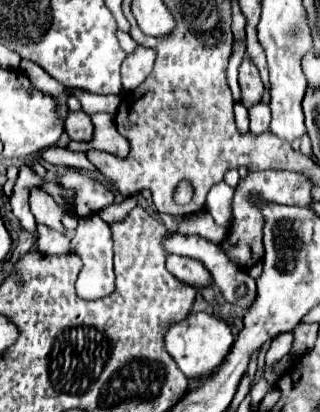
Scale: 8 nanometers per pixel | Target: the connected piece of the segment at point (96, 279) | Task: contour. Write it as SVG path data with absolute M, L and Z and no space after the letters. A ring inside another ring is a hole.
M99 214L85 216L79 220L75 236L71 238L71 252L79 254L83 267L80 271L75 287L81 298L97 298L107 296L115 289L115 274L113 266L113 241L109 225Z

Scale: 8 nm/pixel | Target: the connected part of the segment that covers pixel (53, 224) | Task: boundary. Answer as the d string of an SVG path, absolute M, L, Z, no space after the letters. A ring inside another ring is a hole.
M33 188L29 202L31 202L31 214L35 216L37 224L45 224L53 230L67 234L65 228L61 226L61 216L63 216L61 208L55 204L55 200L43 188Z

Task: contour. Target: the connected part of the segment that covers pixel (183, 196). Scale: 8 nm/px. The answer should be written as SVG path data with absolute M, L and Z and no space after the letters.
M189 182L177 184L177 188L173 192L173 200L177 200L177 204L187 204L191 200L191 186L189 186Z

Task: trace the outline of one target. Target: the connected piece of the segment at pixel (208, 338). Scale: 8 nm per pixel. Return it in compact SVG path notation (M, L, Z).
M191 312L191 316L187 316L185 320L173 324L173 328L169 328L167 336L167 352L173 356L173 360L177 362L179 370L193 382L207 382L211 378L211 374L215 374L215 370L225 362L227 354L231 352L231 346L235 342L235 336L231 334L231 328L227 326L227 322L205 314L205 312Z

